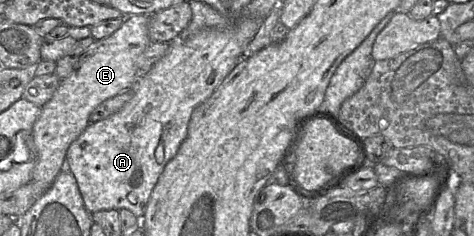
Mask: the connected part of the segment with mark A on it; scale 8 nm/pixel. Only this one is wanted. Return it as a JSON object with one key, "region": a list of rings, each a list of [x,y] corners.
{"region":[[[239,17],[225,28],[204,28],[185,40],[176,37],[169,43],[166,54],[133,87],[134,95],[118,112],[108,118],[90,123],[71,143],[66,154],[66,169],[74,176],[84,206],[91,214],[101,210],[127,209],[140,219],[166,164],[177,154],[185,140],[194,109],[209,98],[223,79],[248,54],[248,45],[264,19]]]}

